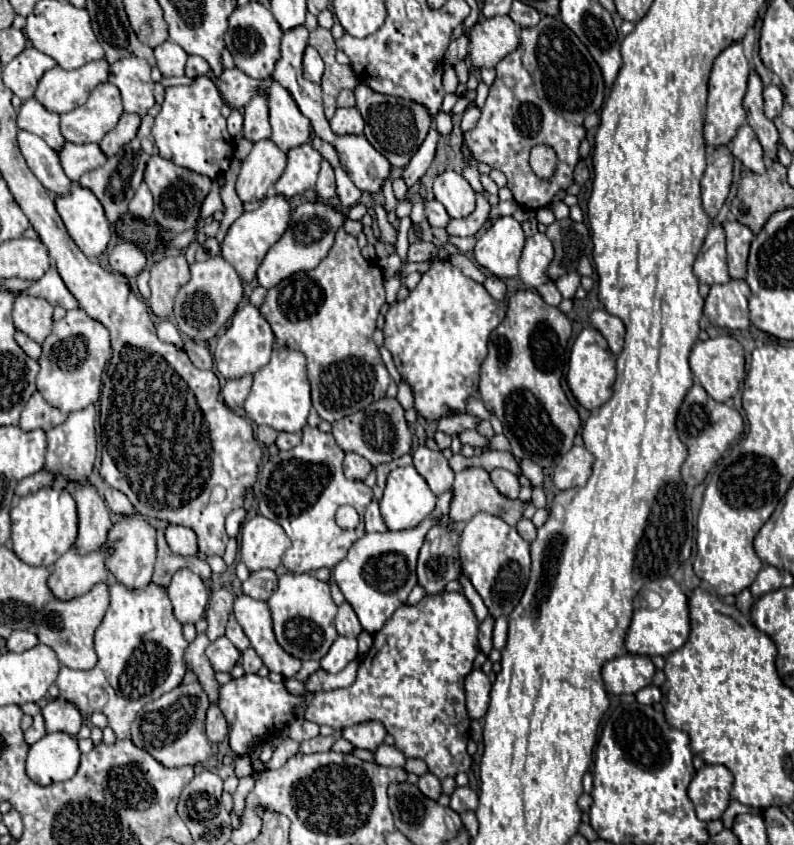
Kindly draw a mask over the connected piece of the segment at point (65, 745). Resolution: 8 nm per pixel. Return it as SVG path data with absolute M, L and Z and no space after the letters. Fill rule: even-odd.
M47 734L29 748L25 772L35 784L49 786L73 778L77 766L77 740L69 734Z

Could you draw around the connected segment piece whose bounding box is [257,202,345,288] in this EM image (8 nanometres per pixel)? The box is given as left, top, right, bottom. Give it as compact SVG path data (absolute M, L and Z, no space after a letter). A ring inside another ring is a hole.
M303 202L297 210L293 210L291 224L289 224L287 232L273 244L273 248L269 248L267 256L263 258L263 262L257 270L259 286L273 288L283 278L287 278L289 274L295 274L295 272L301 272L301 270L313 270L313 266L317 266L319 260L325 258L325 254L333 246L335 232L343 226L343 222L345 222L343 214L337 212L333 206Z

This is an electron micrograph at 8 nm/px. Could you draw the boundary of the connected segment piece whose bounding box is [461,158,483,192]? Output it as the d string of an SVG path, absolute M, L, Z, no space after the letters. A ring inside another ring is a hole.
M469 158L469 160L467 160L467 164L465 164L465 168L463 168L461 174L463 174L465 180L473 186L473 190L483 192L483 186L481 186L481 182L479 182L479 170L477 170L477 160L475 160L475 158Z

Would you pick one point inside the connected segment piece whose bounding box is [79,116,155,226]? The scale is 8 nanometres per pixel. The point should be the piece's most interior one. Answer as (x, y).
(114, 184)

